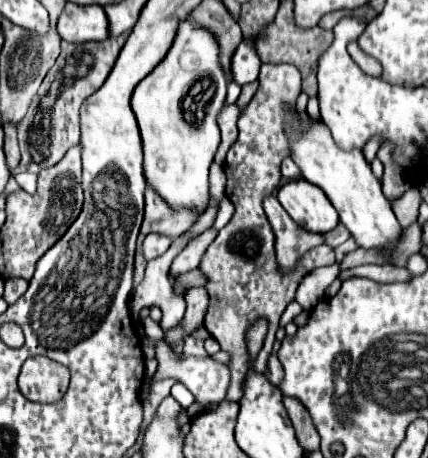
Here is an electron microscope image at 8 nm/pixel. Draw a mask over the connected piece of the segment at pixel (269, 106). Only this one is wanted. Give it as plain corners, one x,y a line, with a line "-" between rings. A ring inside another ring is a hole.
263,64
259,74
259,90
253,100
245,106
239,118
239,138
229,148
225,160
227,174
227,198
235,206
235,214
225,228
219,230
217,238
209,244
207,252
201,258
199,270
207,278
209,292
209,308
205,314
205,328
209,334
221,344
221,350
231,354
231,386
227,392
227,400
241,400
243,384
251,370
263,372
267,366
267,358
271,354
275,332
279,328
279,318
289,302
295,300
295,292
299,282
315,268
329,266
335,262
333,248
321,244
309,250
295,270
281,274
275,262
275,238
269,226
269,220
263,210
263,198
271,194
281,180
281,160
289,156
287,136
283,132
283,106
295,104
301,92
301,74
291,64
-
271,152
271,162
269,162
-
265,318
269,322
269,332
265,336
263,348
257,358
251,358
247,350
247,332
259,320

